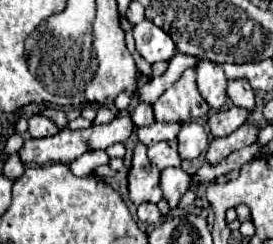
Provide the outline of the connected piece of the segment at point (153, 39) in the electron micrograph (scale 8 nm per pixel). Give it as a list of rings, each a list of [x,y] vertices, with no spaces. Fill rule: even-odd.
[[[143,20],[133,28],[135,36],[135,48],[137,52],[149,62],[155,64],[159,60],[171,60],[175,50],[175,44],[167,32],[157,28],[151,20]]]

